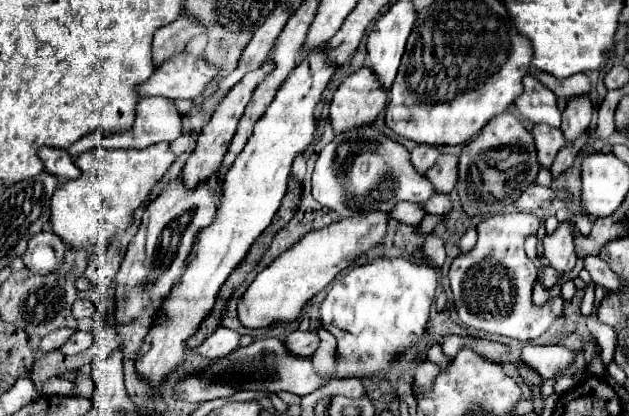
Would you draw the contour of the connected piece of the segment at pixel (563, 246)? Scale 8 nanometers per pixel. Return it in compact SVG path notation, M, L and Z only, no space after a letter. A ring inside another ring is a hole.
M562 222L554 234L546 234L544 238L544 254L550 266L562 276L570 274L576 264L572 228L574 228L574 222Z

